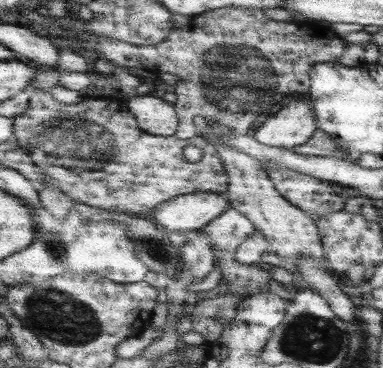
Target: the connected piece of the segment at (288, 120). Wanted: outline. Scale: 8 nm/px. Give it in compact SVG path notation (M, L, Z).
M297 100L267 117L251 135L263 145L289 150L303 145L315 130L316 123L310 105Z

